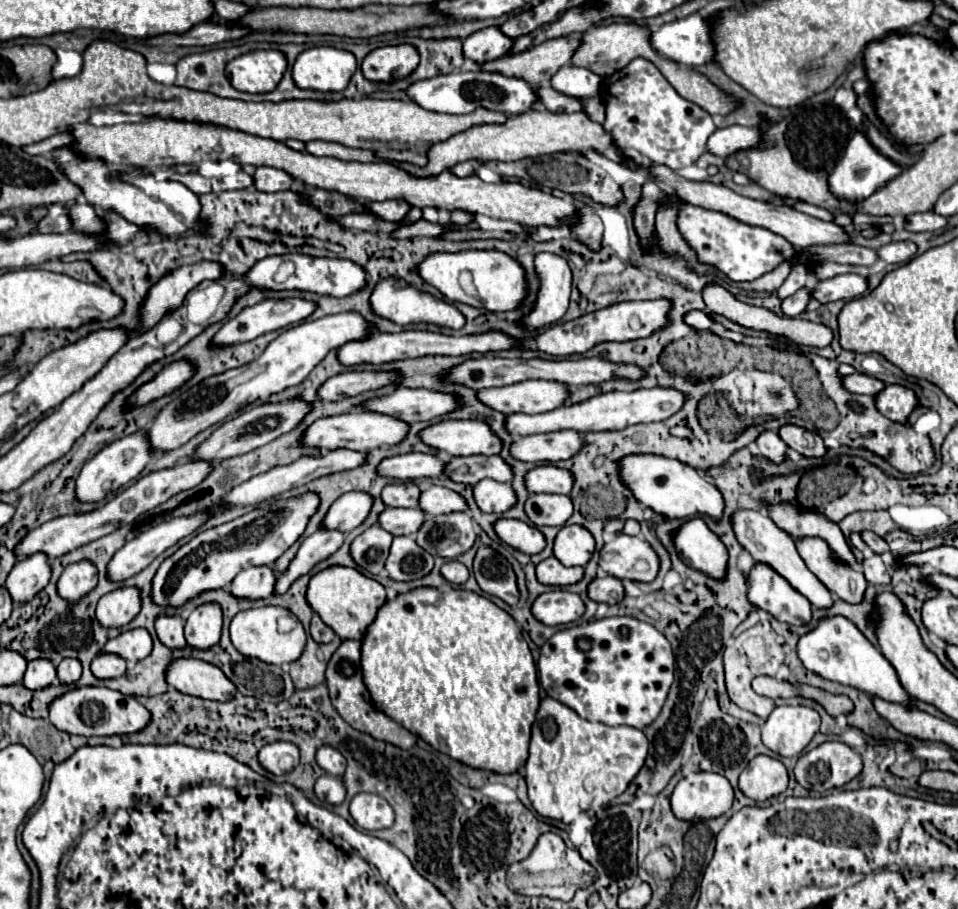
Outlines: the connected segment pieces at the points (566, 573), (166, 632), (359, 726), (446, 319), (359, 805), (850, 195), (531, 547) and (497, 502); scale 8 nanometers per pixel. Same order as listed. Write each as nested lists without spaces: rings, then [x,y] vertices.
[[[550,556],[536,566],[536,576],[538,576],[540,584],[570,586],[570,584],[576,584],[584,576],[584,568],[580,568],[580,566],[568,568],[560,560]]]
[[[160,616],[156,620],[156,634],[160,638],[160,642],[172,650],[182,650],[186,648],[186,640],[184,640],[184,626],[180,616]]]
[[[344,640],[342,646],[334,652],[328,670],[326,670],[326,684],[330,690],[330,700],[334,704],[334,708],[338,710],[338,714],[356,730],[370,734],[376,740],[384,740],[390,742],[398,748],[412,748],[416,744],[416,736],[410,734],[404,726],[400,726],[398,722],[394,722],[392,718],[388,718],[386,714],[382,714],[370,700],[368,688],[362,682],[362,668],[360,668],[360,648],[362,644],[358,640]]]
[[[388,276],[388,278],[382,278],[372,294],[370,294],[370,308],[376,316],[380,318],[386,318],[386,320],[392,320],[400,326],[408,326],[408,324],[436,324],[436,326],[446,326],[446,328],[462,328],[464,326],[464,316],[460,314],[460,310],[456,306],[452,306],[450,302],[446,300],[440,300],[440,298],[434,298],[418,288],[414,288],[412,284],[400,284],[398,278],[394,276]]]
[[[360,792],[350,800],[350,816],[362,830],[382,830],[394,824],[392,806],[378,794]]]
[[[858,132],[858,134],[850,140],[850,144],[848,144],[844,156],[842,156],[840,162],[834,166],[832,174],[828,176],[828,182],[830,182],[832,192],[834,192],[838,198],[844,198],[844,200],[854,202],[854,200],[864,200],[864,198],[868,198],[872,192],[876,192],[878,188],[882,188],[888,180],[896,178],[900,172],[902,172],[902,168],[900,168],[898,164],[894,164],[894,162],[888,160],[886,156],[882,156],[882,154],[868,142],[868,138]]]
[[[500,518],[494,522],[494,532],[498,538],[512,546],[514,550],[520,550],[524,554],[538,554],[546,546],[542,532],[536,526],[530,526],[520,520],[508,520]]]
[[[480,480],[480,484],[472,486],[472,494],[482,512],[502,514],[516,502],[512,486],[494,480]]]

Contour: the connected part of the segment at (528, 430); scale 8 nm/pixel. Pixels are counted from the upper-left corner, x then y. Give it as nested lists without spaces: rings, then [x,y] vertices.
[[[650,388],[650,390],[634,390],[634,392],[608,392],[608,394],[596,394],[584,402],[572,404],[572,406],[560,406],[552,412],[542,414],[510,414],[504,420],[504,428],[512,436],[526,436],[526,434],[542,434],[542,432],[554,432],[554,430],[576,430],[580,434],[590,430],[624,430],[632,424],[642,422],[660,422],[678,412],[684,404],[684,396],[678,390],[672,388]]]

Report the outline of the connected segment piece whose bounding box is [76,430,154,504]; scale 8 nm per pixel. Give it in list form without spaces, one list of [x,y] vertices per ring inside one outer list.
[[[140,430],[140,432],[132,434],[132,436],[126,436],[122,440],[116,440],[112,444],[108,444],[92,460],[88,460],[84,464],[80,476],[76,478],[76,500],[78,502],[90,502],[90,504],[104,500],[104,496],[108,492],[114,492],[120,486],[128,484],[130,480],[138,478],[138,474],[152,460],[152,456],[154,456],[154,452],[152,452],[152,448],[148,444],[146,430]]]

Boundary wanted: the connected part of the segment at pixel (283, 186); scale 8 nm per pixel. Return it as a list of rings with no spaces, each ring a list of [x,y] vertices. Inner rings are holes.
[[[268,166],[256,168],[252,180],[254,180],[252,188],[260,192],[282,192],[282,190],[290,190],[294,184],[292,176],[288,176],[284,170],[268,168]]]

